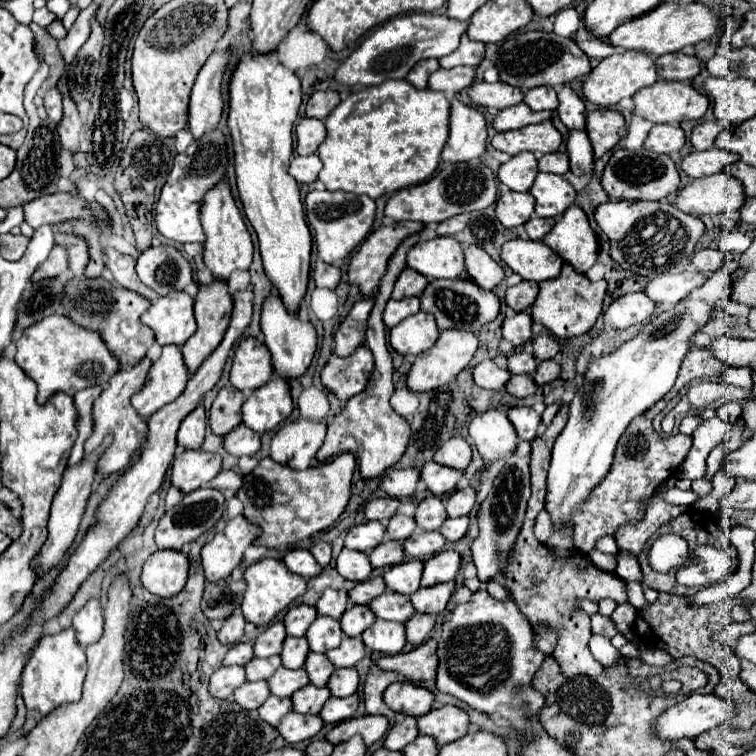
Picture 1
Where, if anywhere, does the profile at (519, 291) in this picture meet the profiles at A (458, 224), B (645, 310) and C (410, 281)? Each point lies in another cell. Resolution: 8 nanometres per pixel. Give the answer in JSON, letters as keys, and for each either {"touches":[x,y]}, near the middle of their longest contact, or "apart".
{"A":"apart","B":"apart","C":"apart"}

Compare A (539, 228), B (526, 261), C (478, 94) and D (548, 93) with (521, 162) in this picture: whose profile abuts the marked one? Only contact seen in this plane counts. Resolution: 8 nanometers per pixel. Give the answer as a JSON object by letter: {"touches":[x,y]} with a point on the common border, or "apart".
{"A":"apart","B":"apart","C":"apart","D":"apart"}

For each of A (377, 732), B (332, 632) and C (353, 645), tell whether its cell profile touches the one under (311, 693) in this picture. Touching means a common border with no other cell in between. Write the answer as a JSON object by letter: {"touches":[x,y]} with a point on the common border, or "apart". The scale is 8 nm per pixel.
{"A":"apart","B":"apart","C":"apart"}

